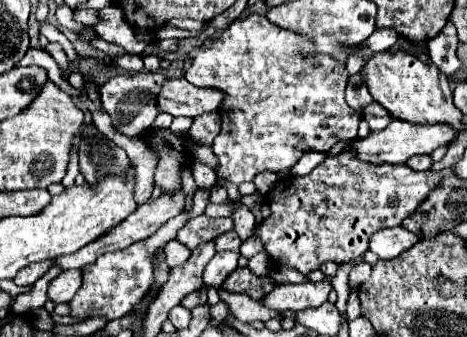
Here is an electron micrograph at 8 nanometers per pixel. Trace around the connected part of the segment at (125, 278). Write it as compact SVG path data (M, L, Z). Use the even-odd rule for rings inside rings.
M198 190L193 199L192 209L188 213L180 213L178 217L170 219L164 227L160 227L146 241L132 243L130 247L120 249L120 251L114 251L114 253L106 253L96 263L86 265L82 269L82 287L78 289L78 293L68 303L70 315L72 317L78 317L78 319L106 317L108 321L112 321L112 319L120 319L126 313L130 313L132 311L132 305L136 305L138 299L145 296L150 289L150 285L154 282L153 264L150 261L152 259L152 253L160 245L166 245L170 239L174 239L176 237L174 233L176 233L176 229L180 229L180 225L184 225L186 221L204 213L209 203L209 195L209 190Z

